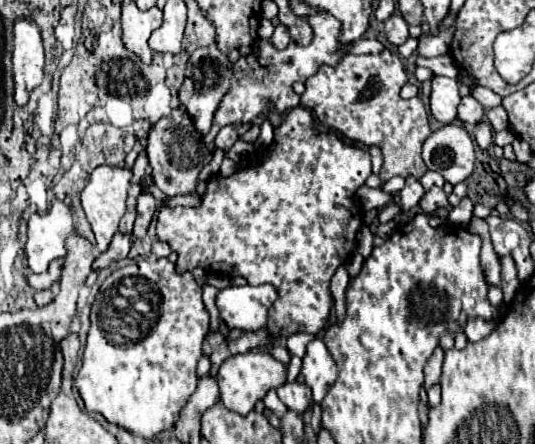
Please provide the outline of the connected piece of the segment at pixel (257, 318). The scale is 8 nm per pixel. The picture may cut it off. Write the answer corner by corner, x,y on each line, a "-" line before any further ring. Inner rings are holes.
272,284
230,286
218,292
216,306
228,328
258,332
268,322
268,310
278,298

